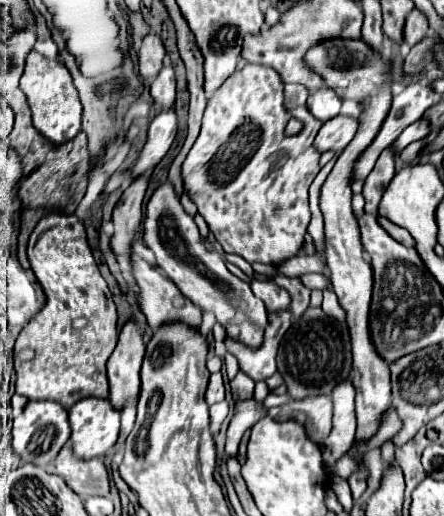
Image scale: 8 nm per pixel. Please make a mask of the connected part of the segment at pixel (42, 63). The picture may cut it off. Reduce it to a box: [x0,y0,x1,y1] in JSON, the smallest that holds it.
[20,50,82,144]

